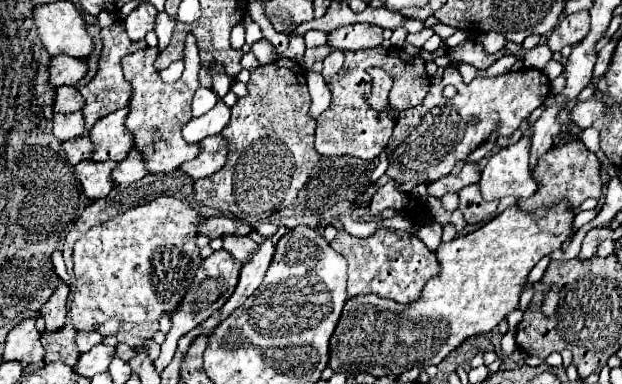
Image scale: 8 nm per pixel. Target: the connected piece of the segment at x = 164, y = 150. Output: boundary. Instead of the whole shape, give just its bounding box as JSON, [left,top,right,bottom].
[122,36,202,174]

